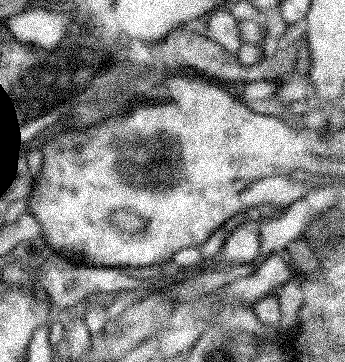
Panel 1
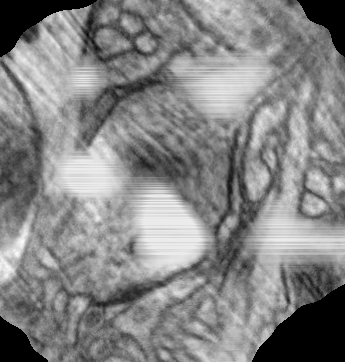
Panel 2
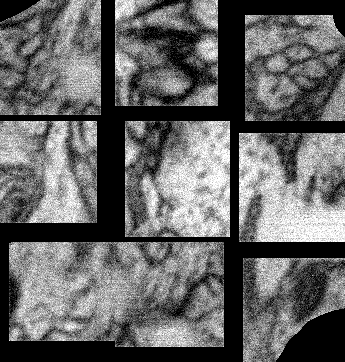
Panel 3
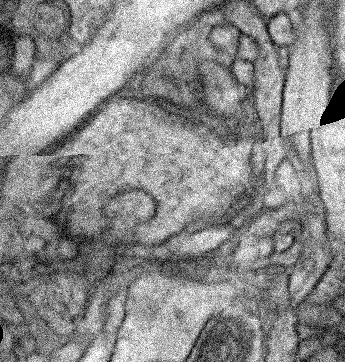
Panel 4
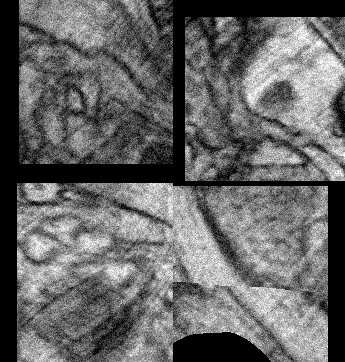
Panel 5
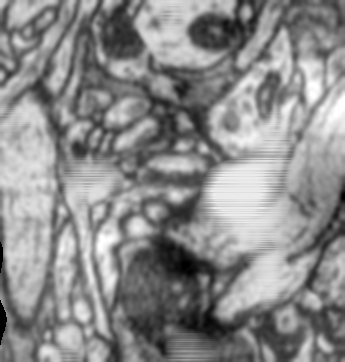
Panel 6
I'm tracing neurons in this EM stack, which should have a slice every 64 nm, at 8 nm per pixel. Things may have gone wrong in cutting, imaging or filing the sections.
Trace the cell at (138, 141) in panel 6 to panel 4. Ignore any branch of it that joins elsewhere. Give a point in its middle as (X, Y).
(266, 225)

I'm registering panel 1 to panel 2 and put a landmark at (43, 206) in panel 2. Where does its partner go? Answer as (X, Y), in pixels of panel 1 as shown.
(66, 119)

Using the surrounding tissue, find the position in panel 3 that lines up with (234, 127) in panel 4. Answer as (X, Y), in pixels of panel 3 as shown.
(207, 69)

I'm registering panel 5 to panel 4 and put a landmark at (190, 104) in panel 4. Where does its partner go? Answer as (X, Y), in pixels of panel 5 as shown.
(106, 311)

